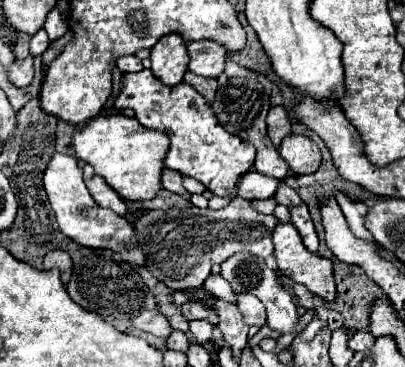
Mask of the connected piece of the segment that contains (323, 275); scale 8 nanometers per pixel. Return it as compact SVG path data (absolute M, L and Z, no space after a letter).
M279 222L277 228L273 230L273 244L275 244L275 250L273 250L273 256L277 260L277 268L279 268L279 274L307 286L309 292L321 296L323 300L327 302L333 302L335 300L335 280L333 280L333 268L331 268L331 260L327 258L321 258L313 252L309 252L303 242L301 242L301 236L297 232L297 228L293 228L291 222L283 224Z

